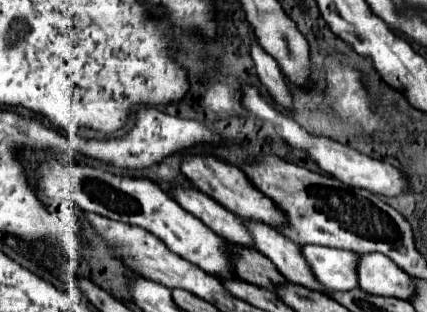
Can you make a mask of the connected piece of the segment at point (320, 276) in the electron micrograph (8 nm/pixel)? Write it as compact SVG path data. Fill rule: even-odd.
M303 245L301 253L313 277L329 291L349 291L357 287L357 253L321 245Z

